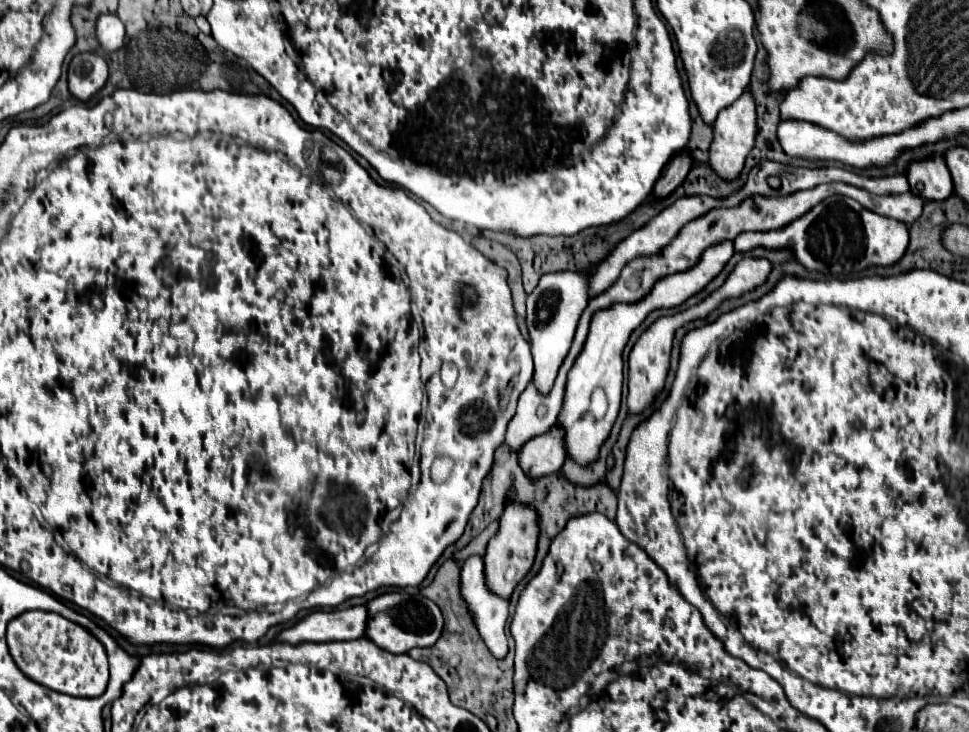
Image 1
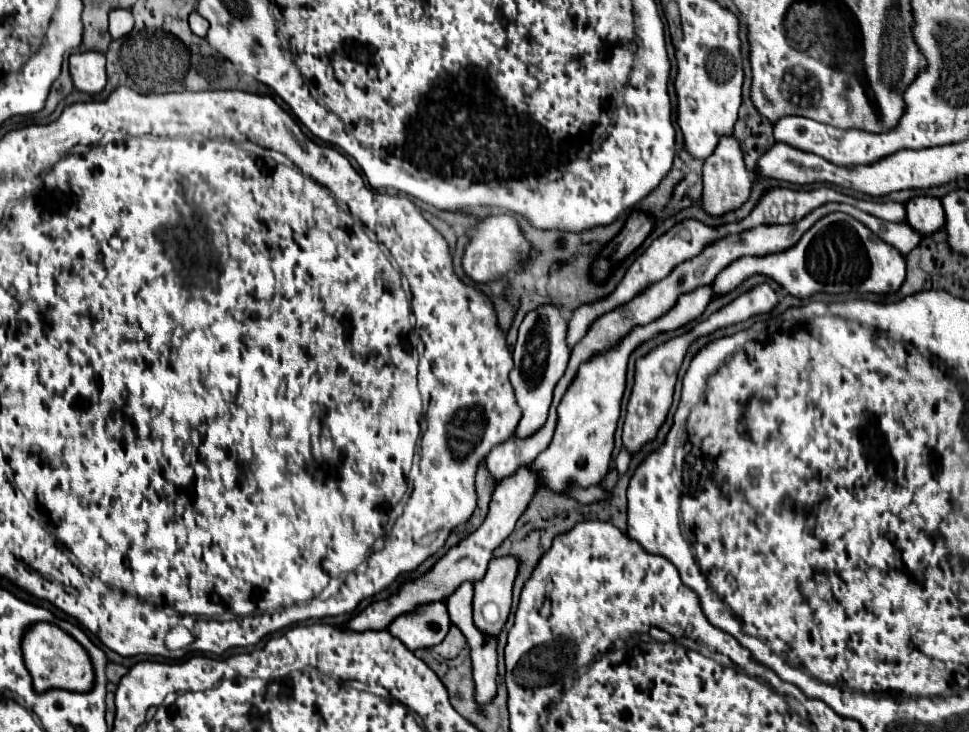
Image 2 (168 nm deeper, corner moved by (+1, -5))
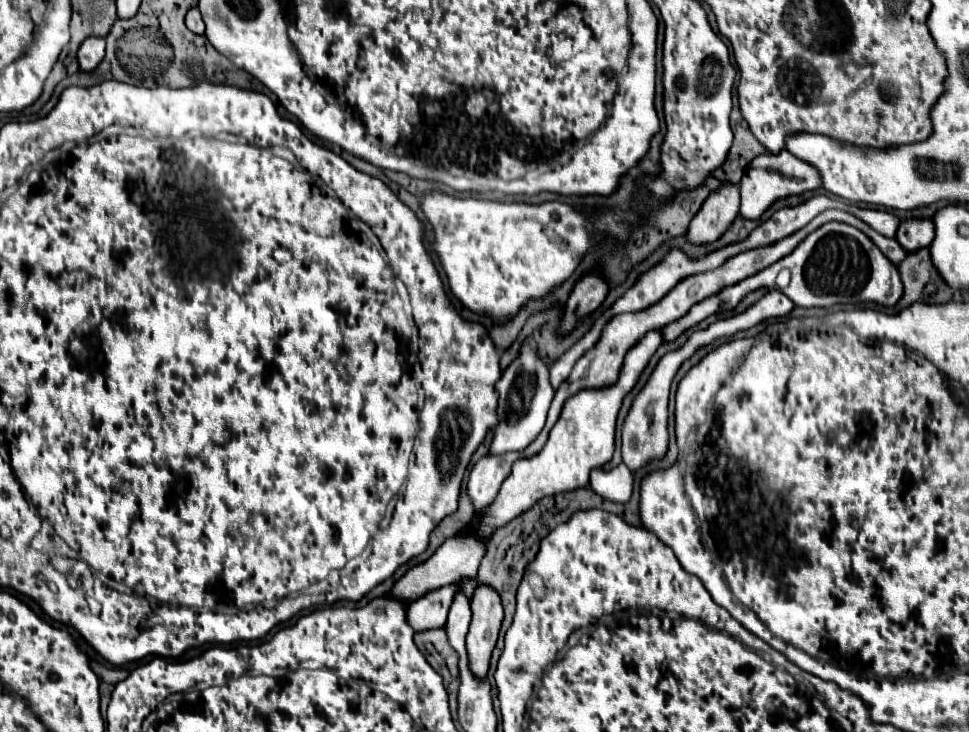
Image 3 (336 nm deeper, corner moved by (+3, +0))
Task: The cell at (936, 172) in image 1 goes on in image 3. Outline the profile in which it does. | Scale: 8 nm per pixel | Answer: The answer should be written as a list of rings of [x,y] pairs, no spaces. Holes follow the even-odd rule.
[[[905,220],[899,224],[897,230],[897,242],[907,250],[907,254],[913,254],[913,250],[927,248],[933,242],[935,228],[931,220]]]

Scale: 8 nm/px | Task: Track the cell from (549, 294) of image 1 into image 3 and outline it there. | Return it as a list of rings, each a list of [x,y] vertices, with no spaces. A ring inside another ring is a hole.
[[[525,344],[521,348],[519,358],[503,372],[503,376],[497,382],[497,392],[499,424],[493,430],[489,454],[499,456],[513,450],[525,450],[525,446],[529,446],[545,426],[545,416],[555,394],[549,384],[549,368],[545,366],[545,362],[541,362],[539,352],[531,344]]]

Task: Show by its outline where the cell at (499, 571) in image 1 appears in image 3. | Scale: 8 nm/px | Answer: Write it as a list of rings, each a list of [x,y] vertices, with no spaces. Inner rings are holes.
[[[479,586],[471,600],[473,620],[467,634],[467,654],[471,672],[483,680],[489,670],[491,652],[497,644],[497,634],[503,620],[501,600],[489,586]]]

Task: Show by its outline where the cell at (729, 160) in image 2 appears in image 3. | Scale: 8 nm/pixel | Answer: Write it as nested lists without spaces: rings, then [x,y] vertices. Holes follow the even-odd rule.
[[[725,184],[719,192],[711,194],[699,214],[691,220],[687,240],[695,246],[719,240],[733,224],[739,212],[739,186]]]

